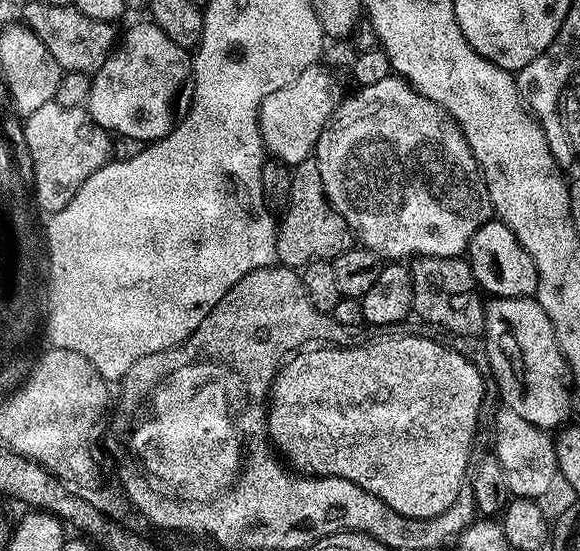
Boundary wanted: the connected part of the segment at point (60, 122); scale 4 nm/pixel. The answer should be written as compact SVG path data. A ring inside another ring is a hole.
M52 100L28 114L24 126L27 152L34 169L32 201L46 215L51 215L59 206L68 205L72 195L84 187L86 180L111 160L111 134L96 124L89 108L60 107L60 103Z

